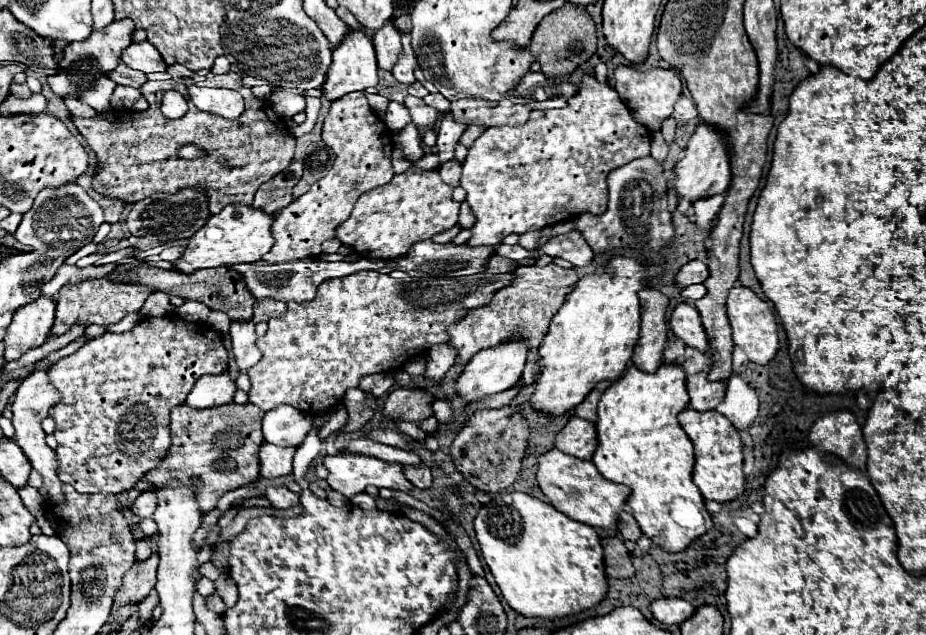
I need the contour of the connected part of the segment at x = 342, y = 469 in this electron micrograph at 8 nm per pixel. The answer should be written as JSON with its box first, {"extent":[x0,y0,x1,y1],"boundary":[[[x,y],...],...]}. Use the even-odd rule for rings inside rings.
{"extent":[323,453,413,499],"boundary":[[[337,453],[337,455],[325,455],[323,465],[329,469],[329,477],[327,477],[329,487],[343,493],[349,499],[363,493],[367,485],[387,487],[387,489],[395,489],[395,491],[411,491],[413,489],[413,483],[405,477],[401,463],[387,463],[377,457],[355,455],[355,453]]]}

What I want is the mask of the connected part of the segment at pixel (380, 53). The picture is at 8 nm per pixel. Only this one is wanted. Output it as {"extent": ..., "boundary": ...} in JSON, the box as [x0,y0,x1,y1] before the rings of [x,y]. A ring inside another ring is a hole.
{"extent":[373,23,401,71],"boundary":[[[385,23],[385,27],[381,27],[375,37],[373,37],[373,45],[377,51],[377,61],[379,61],[379,69],[383,71],[391,71],[401,55],[401,35],[399,31],[393,27],[393,23]]]}

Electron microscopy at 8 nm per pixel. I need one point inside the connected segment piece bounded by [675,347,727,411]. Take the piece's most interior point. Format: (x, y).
(705, 395)

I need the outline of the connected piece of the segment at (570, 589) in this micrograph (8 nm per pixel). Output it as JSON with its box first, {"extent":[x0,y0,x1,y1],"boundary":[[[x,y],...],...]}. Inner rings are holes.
{"extent":[475,493,609,619],"boundary":[[[503,493],[489,505],[481,507],[475,517],[475,531],[483,559],[489,565],[503,599],[519,615],[529,619],[561,619],[591,609],[607,597],[609,585],[603,565],[603,547],[597,531],[591,525],[569,519],[549,503],[525,493]]]}

